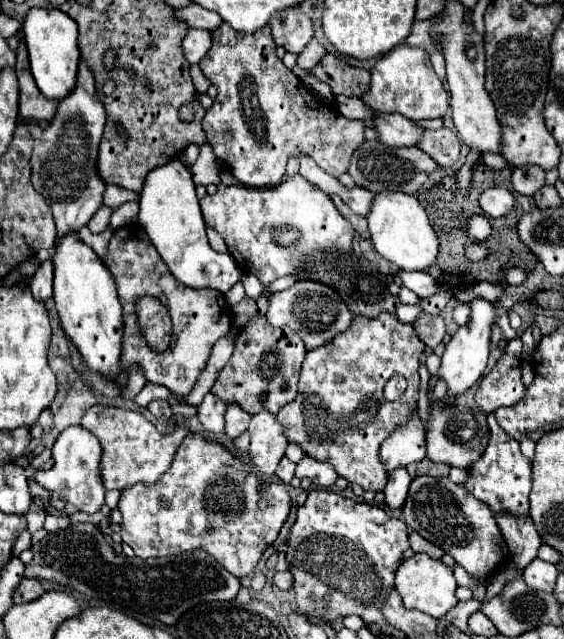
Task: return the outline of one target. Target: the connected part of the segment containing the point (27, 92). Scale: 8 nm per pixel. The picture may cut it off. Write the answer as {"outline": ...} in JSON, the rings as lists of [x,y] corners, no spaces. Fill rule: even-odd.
{"outline":[[[20,35],[20,45],[18,45],[18,63],[16,63],[16,75],[20,83],[20,115],[24,119],[42,119],[42,121],[52,121],[58,103],[48,101],[36,87],[36,81],[30,73],[30,61],[26,53],[26,43],[24,37]]]}

